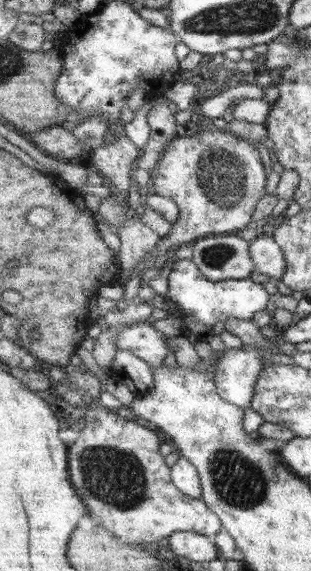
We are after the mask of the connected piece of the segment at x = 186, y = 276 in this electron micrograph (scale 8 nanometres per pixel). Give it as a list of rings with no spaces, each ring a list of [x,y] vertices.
[[[179,260],[171,268],[168,278],[168,294],[165,298],[184,311],[184,316],[191,316],[204,325],[213,327],[217,322],[226,322],[229,317],[252,320],[253,315],[265,311],[271,302],[271,295],[263,284],[253,280],[211,281],[192,260]]]

